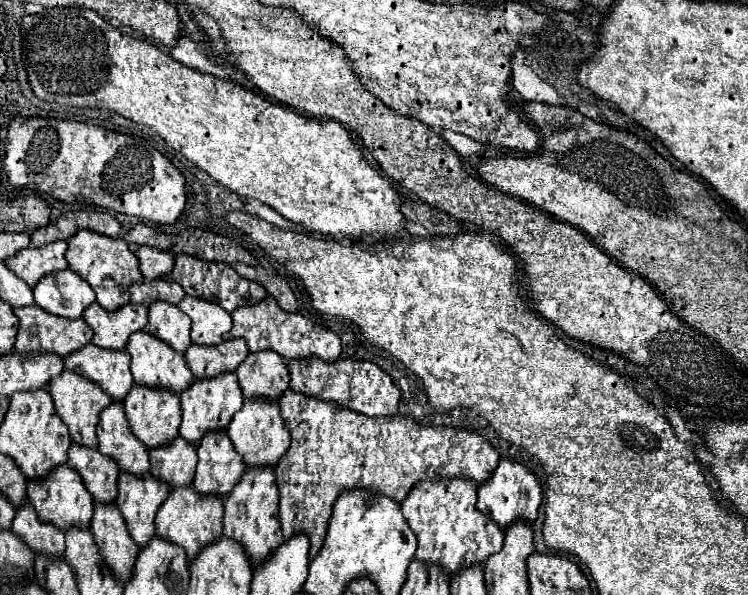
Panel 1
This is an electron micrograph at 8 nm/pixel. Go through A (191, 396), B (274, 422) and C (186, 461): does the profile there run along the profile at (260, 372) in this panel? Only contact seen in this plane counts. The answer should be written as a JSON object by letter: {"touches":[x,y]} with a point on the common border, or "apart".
{"A":{"touches":[239,386]},"B":{"touches":[261,399]},"C":"apart"}

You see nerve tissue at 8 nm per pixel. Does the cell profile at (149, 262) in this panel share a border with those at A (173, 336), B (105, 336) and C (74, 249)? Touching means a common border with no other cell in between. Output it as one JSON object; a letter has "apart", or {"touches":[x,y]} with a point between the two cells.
{"A":"apart","B":"apart","C":{"touches":[138,262]}}

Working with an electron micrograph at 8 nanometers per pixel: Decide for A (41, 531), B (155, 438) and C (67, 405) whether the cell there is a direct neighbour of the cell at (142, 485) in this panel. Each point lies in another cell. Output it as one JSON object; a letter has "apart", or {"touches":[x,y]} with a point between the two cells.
{"A":"apart","B":"apart","C":"apart"}

